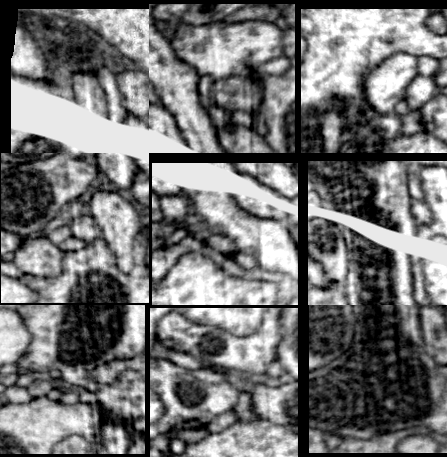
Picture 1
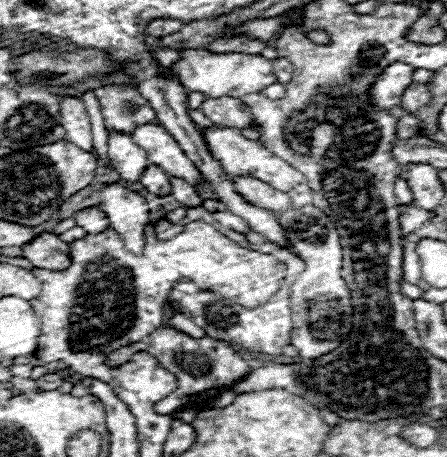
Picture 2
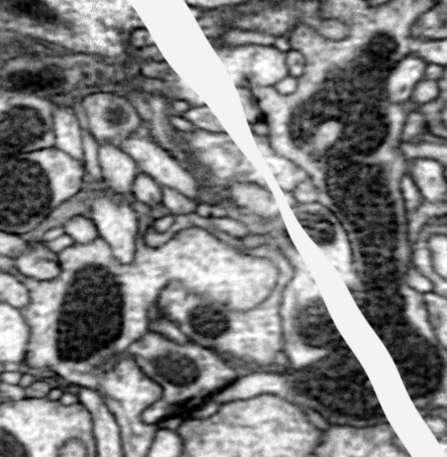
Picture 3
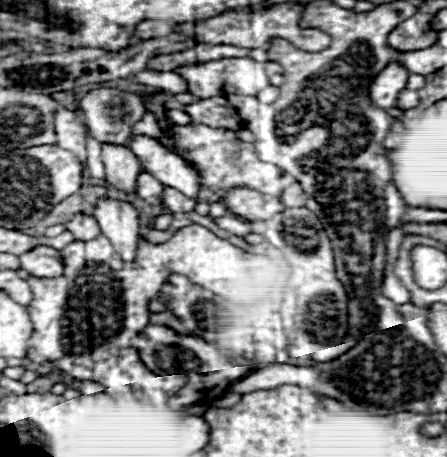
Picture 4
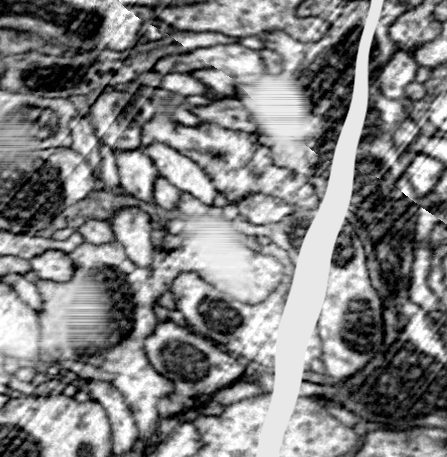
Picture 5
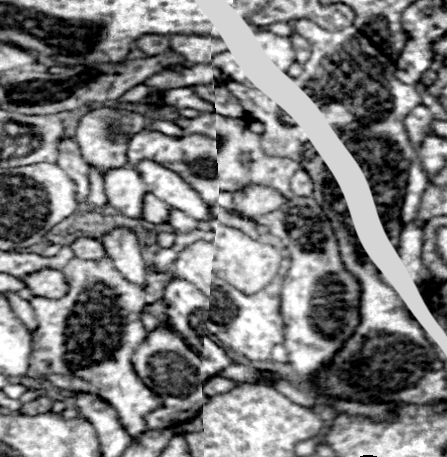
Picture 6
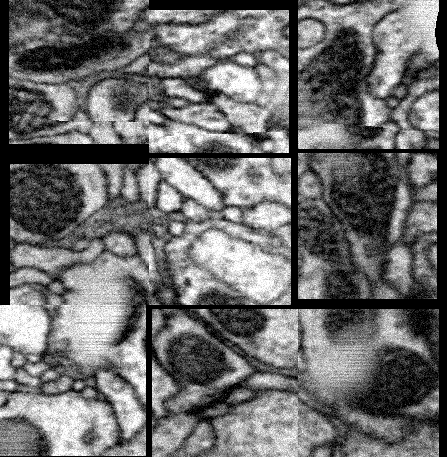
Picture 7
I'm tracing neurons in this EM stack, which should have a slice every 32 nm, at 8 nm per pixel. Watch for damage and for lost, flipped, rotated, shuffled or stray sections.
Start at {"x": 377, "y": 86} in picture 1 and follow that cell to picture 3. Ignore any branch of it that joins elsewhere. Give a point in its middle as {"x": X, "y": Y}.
{"x": 400, "y": 85}

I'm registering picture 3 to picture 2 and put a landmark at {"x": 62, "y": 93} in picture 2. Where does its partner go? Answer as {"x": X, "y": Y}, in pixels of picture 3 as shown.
{"x": 53, "y": 99}

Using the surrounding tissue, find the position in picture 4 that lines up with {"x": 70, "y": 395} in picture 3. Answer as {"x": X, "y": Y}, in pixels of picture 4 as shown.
{"x": 73, "y": 390}

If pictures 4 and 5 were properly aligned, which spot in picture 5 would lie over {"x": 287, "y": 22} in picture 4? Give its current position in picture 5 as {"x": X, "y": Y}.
{"x": 284, "y": 11}

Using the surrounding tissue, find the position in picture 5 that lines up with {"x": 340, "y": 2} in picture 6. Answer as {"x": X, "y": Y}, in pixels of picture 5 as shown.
{"x": 315, "y": 15}

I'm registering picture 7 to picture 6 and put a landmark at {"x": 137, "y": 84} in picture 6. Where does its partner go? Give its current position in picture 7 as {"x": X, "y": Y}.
{"x": 143, "y": 55}

